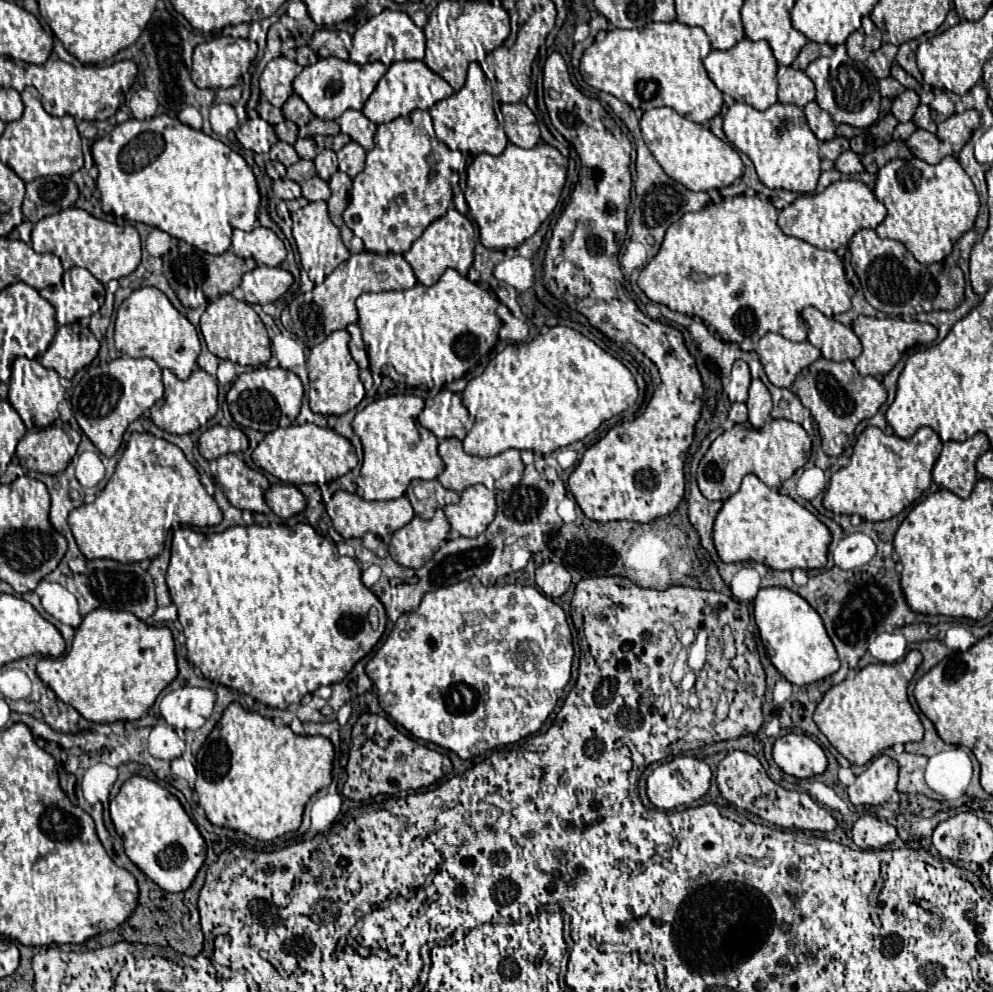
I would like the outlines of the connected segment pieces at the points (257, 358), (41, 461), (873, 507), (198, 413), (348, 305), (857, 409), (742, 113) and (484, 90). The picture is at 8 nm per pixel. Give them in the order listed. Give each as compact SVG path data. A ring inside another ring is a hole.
M221 295L207 305L205 313L201 315L201 333L207 343L207 349L219 359L229 359L233 363L251 367L265 365L271 359L271 341L267 337L263 321L251 305L231 295Z
M65 423L43 431L29 431L17 443L19 465L45 475L61 473L77 453L79 441L81 435Z
M867 427L853 447L851 463L831 475L823 507L841 515L857 513L865 521L887 521L911 507L929 489L933 461L939 451L941 439L929 427L921 427L911 439L885 435L879 427Z
M163 369L165 395L151 407L153 423L173 435L185 435L197 431L217 413L217 383L203 369L195 369L187 381L179 381L171 371Z
M367 251L351 255L345 263L341 263L327 279L323 286L315 286L315 293L305 299L297 297L291 305L287 305L281 313L281 323L287 331L295 333L307 347L315 347L325 337L329 337L337 329L345 329L351 323L357 323L357 309L355 299L365 291L405 291L417 283L417 277L411 265L401 255L371 255ZM322 287L324 289L322 289ZM291 319L291 325L289 325Z
M819 357L811 367L803 369L795 383L797 395L817 421L823 451L829 457L839 457L847 445L853 443L853 431L863 421L873 417L879 407L887 401L885 387L875 377L859 377L859 371L855 369L853 361L827 361Z
M735 103L723 117L723 131L729 143L753 161L759 181L769 189L785 189L801 195L815 191L821 175L819 141L807 127L801 107L775 103L765 111L757 111L747 103Z
M471 63L467 71L467 81L461 91L453 93L451 97L437 101L431 109L433 125L437 139L443 141L449 149L461 151L465 157L475 157L479 153L489 153L489 155L501 155L503 149L507 147L509 139L499 125L495 111L493 111L493 95L491 95L491 83L485 77L483 69L479 63Z

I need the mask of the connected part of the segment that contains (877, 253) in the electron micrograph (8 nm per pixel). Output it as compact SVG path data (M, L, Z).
M873 229L857 231L849 241L849 251L851 251L851 265L861 281L865 299L873 307L879 305L877 311L895 317L909 317L921 311L929 313L929 311L953 309L959 303L963 303L965 279L963 271L957 265L947 265L943 261L925 267L905 249L903 243L893 239L881 239Z

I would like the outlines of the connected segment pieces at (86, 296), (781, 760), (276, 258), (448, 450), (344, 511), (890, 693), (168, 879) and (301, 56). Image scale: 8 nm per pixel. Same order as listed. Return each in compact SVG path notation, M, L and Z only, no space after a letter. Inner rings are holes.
M73 267L65 271L57 289L47 287L39 294L55 307L59 325L71 325L83 317L91 317L105 301L105 287L87 269Z
M787 733L773 745L773 759L779 769L797 779L809 779L827 769L823 749L803 733Z
M255 227L249 233L235 229L231 241L233 241L231 249L237 257L243 257L243 259L251 257L259 265L277 267L287 255L283 241L271 229L265 229L265 227Z
M441 439L439 441L439 455L441 455L443 463L445 463L445 471L437 479L445 489L451 489L451 491L457 491L457 493L461 493L463 489L467 489L471 485L477 485L477 483L483 483L489 491L511 489L511 487L515 487L519 483L519 479L523 475L523 467L525 467L517 449L507 449L501 455L483 459L483 457L467 455L463 451L463 445L461 445L459 439Z
M337 491L331 497L327 505L327 513L333 521L335 531L347 539L361 539L365 533L373 533L379 539L389 539L397 529L401 529L415 517L413 507L405 495L393 501L365 501L359 495L347 491Z
M909 651L897 663L875 663L833 685L813 713L813 721L829 743L853 765L869 763L879 751L895 743L923 739L923 725L907 699L907 687L921 663L919 651Z
M135 775L111 801L111 821L123 839L127 857L163 891L185 891L193 883L205 861L205 841L175 795L159 783Z
M299 47L296 51L296 62L303 67L313 65L318 60L316 53L313 53L309 47Z

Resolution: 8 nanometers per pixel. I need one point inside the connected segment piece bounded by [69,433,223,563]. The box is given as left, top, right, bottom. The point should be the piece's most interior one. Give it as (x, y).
(154, 490)

